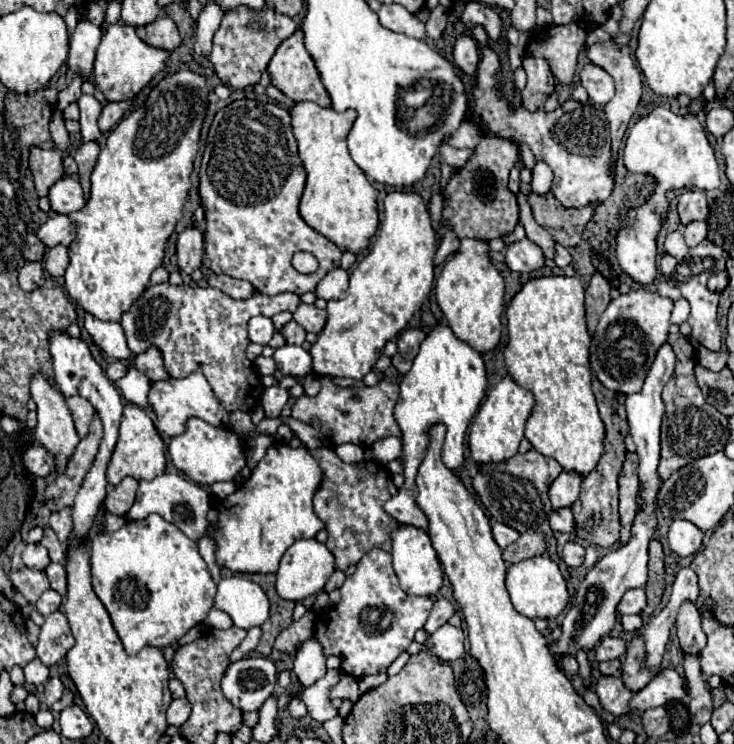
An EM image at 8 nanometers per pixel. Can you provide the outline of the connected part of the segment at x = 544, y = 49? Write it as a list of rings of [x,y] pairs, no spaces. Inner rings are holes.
[[[576,23],[556,25],[552,29],[542,29],[530,41],[530,55],[544,57],[560,83],[572,83],[576,73],[576,59],[586,43],[586,31]]]

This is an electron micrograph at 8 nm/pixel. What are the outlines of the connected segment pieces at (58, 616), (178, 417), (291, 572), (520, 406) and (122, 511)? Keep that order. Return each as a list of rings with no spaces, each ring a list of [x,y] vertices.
[[[56,611],[46,617],[44,625],[40,627],[40,637],[36,645],[36,657],[52,667],[58,661],[62,661],[68,653],[68,649],[74,645],[74,637],[68,627],[68,619],[62,611]]]
[[[190,373],[188,377],[168,377],[164,381],[152,381],[150,383],[150,393],[148,393],[148,401],[156,413],[158,419],[158,431],[168,435],[168,437],[176,437],[184,431],[186,419],[188,417],[200,417],[216,427],[226,427],[228,425],[228,411],[224,409],[224,405],[216,399],[216,395],[212,393],[206,377],[202,373]]]
[[[300,539],[288,547],[288,551],[280,561],[280,569],[276,571],[276,591],[282,599],[302,601],[310,595],[320,593],[332,573],[334,573],[334,557],[328,551],[328,547],[316,539]]]
[[[504,377],[488,393],[486,401],[482,403],[480,411],[476,413],[472,421],[470,437],[468,437],[470,457],[476,463],[500,463],[500,461],[508,461],[510,457],[514,457],[520,441],[524,439],[524,425],[528,417],[532,415],[534,405],[536,405],[536,399],[526,387],[520,387],[512,377]]]
[[[124,477],[120,481],[120,485],[116,485],[104,499],[104,507],[108,513],[114,515],[126,515],[128,509],[134,503],[136,497],[136,489],[138,489],[138,481],[132,477]]]

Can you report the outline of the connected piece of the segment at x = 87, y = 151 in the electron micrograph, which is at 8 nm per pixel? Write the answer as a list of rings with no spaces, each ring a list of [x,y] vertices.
[[[90,141],[90,143],[82,143],[76,153],[74,153],[74,159],[78,163],[78,175],[80,175],[80,185],[84,189],[84,195],[88,197],[90,193],[90,173],[96,165],[96,159],[98,159],[98,153],[100,153],[100,147],[96,141]]]

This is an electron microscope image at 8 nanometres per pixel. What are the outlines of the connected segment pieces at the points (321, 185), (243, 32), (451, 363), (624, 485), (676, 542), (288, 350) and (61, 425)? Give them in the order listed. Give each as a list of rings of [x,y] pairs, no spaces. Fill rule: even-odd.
[[[300,101],[290,109],[290,115],[298,153],[308,173],[306,189],[300,199],[300,215],[312,229],[336,243],[342,251],[348,249],[358,255],[368,247],[378,229],[378,211],[376,189],[352,161],[346,147],[346,135],[356,119],[356,111],[346,109],[344,113],[338,113],[332,107],[324,109],[314,101]]]
[[[246,7],[224,15],[220,29],[214,35],[214,47],[210,61],[220,81],[232,89],[254,87],[262,73],[268,69],[268,61],[276,53],[278,45],[296,31],[296,21],[286,15],[278,15],[272,7],[264,7],[260,13],[252,13]]]
[[[438,325],[432,329],[420,345],[420,353],[414,359],[412,369],[402,377],[400,383],[400,399],[394,409],[396,423],[402,431],[402,467],[404,467],[404,485],[398,495],[392,497],[384,511],[392,515],[396,521],[408,521],[408,525],[416,525],[416,529],[428,529],[428,519],[422,509],[416,505],[412,497],[416,497],[416,469],[430,445],[430,429],[432,425],[446,425],[446,445],[442,453],[442,461],[450,471],[460,471],[464,465],[464,437],[466,429],[480,407],[480,401],[486,393],[486,369],[480,353],[470,349],[466,343],[458,341],[454,333],[446,325]]]
[[[626,453],[626,461],[618,479],[620,485],[620,541],[628,543],[630,541],[630,527],[636,515],[636,497],[638,497],[638,475],[636,475],[636,467],[638,467],[638,455],[636,453]]]
[[[676,519],[668,531],[668,543],[674,553],[678,553],[680,557],[688,557],[700,549],[702,535],[704,533],[694,523]]]
[[[280,347],[274,351],[274,361],[282,375],[304,377],[312,371],[312,357],[302,347]]]
[[[36,373],[32,377],[32,383],[30,383],[30,391],[32,391],[32,399],[36,403],[36,413],[38,413],[38,429],[34,429],[34,437],[56,457],[56,471],[60,473],[68,461],[68,457],[72,455],[74,447],[78,445],[80,437],[76,433],[76,427],[74,427],[74,419],[72,419],[72,413],[66,405],[66,397],[60,393],[60,389],[56,385],[52,385],[42,373]]]

